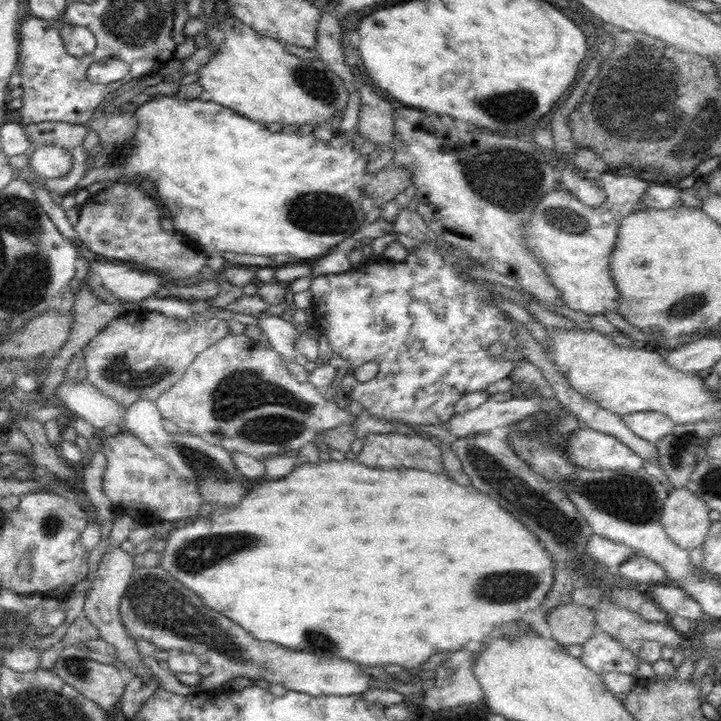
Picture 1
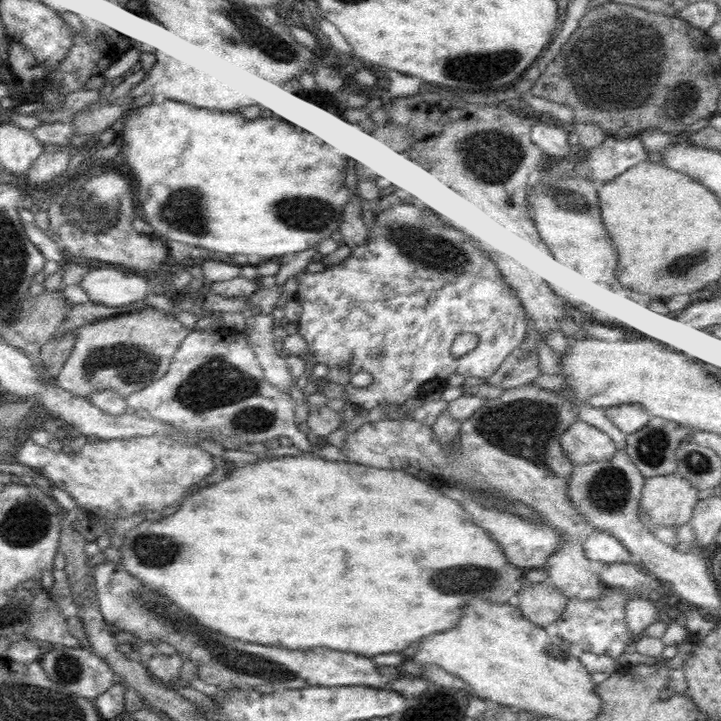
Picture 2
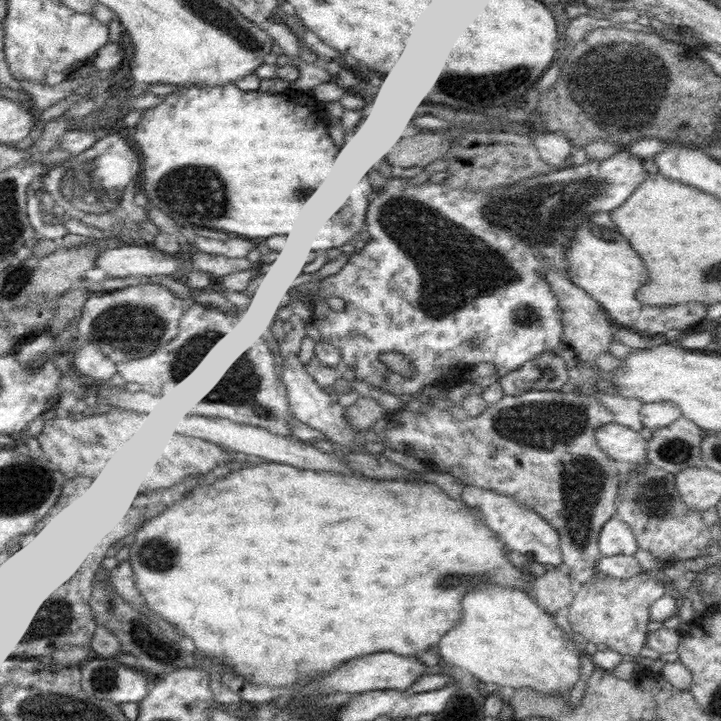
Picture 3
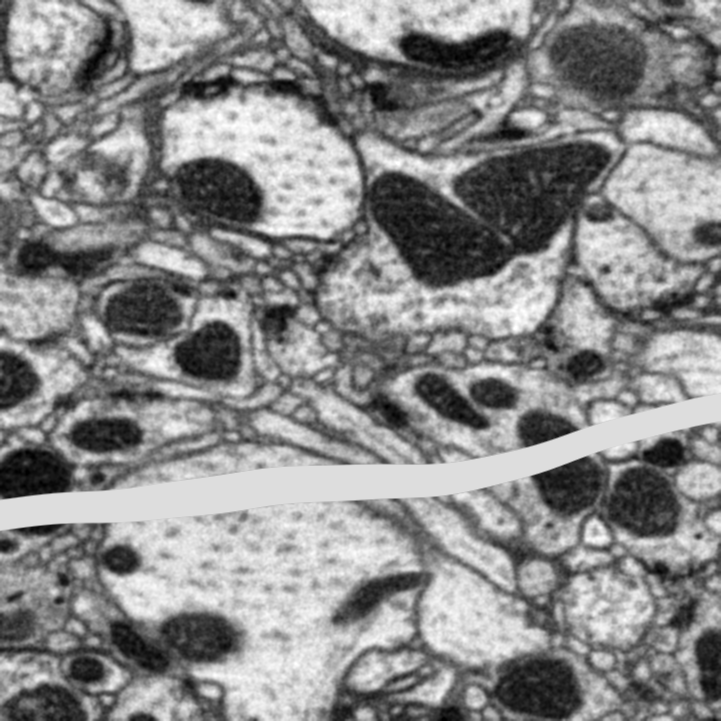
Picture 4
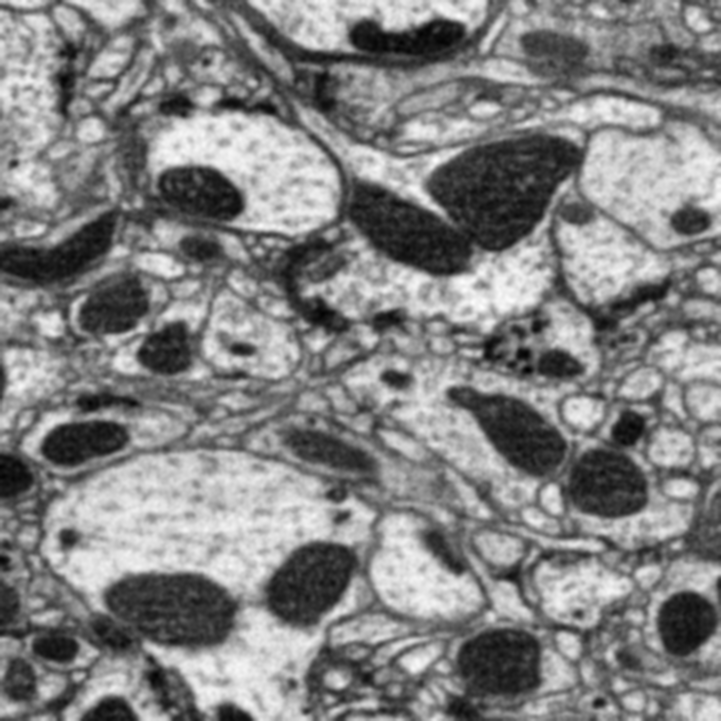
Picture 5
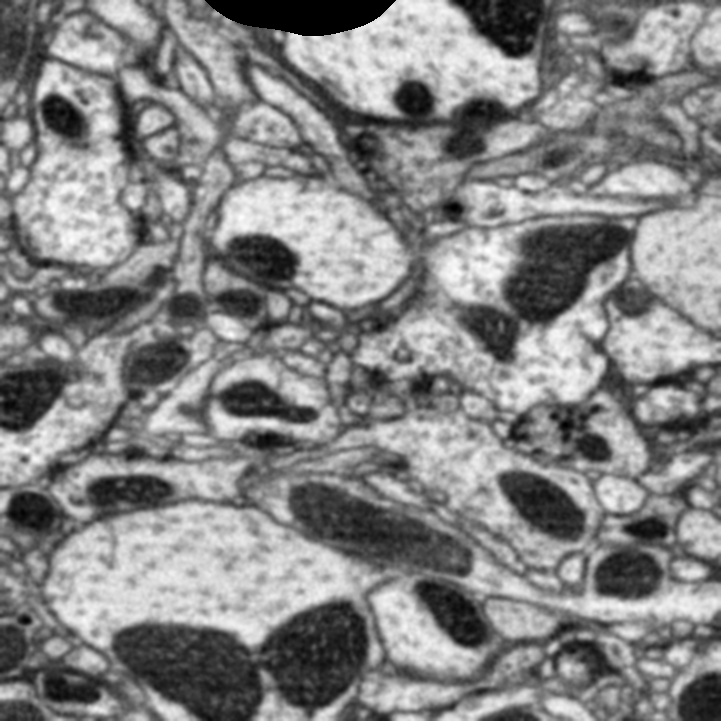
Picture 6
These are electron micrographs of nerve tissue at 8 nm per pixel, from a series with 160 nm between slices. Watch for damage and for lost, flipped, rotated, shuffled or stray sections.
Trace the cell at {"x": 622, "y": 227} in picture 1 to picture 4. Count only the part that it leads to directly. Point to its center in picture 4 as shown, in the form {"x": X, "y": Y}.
{"x": 692, "y": 207}

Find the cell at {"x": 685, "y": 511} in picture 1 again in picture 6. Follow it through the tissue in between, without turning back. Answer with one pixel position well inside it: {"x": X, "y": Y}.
{"x": 699, "y": 533}

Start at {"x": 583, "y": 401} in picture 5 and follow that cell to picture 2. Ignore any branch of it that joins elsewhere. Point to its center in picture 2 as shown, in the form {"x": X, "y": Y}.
{"x": 582, "y": 445}

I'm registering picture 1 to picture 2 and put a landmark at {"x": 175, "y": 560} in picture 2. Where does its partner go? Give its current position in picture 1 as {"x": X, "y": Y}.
{"x": 196, "y": 564}

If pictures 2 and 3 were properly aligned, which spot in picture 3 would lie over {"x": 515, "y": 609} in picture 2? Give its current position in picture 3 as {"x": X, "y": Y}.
{"x": 534, "y": 609}

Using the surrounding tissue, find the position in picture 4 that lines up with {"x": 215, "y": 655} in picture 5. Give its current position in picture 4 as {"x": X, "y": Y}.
{"x": 249, "y": 690}

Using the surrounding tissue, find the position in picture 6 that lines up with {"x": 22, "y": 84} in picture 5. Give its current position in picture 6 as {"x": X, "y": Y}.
{"x": 74, "y": 133}

